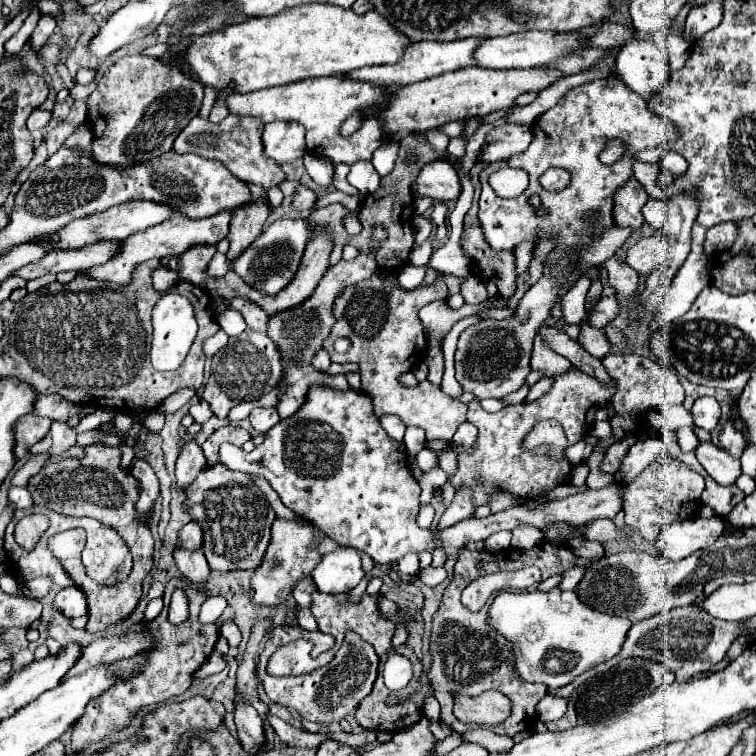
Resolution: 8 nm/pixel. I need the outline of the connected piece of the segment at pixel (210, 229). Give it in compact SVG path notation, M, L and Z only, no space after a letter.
M222 211L218 215L212 217L204 217L204 219L190 219L186 215L176 213L170 221L164 221L162 225L154 225L142 233L134 233L134 237L128 237L122 243L122 249L118 253L118 257L110 259L106 265L100 265L98 269L90 269L86 271L90 277L94 279L104 279L104 281L114 281L114 283L128 283L130 281L130 273L134 269L136 263L142 263L146 259L152 257L168 257L168 255L182 255L186 249L196 247L196 245L216 245L218 241L228 237L228 229L230 229L230 213Z

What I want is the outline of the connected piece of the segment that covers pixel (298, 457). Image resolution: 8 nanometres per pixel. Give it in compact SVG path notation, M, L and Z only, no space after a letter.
M328 387L310 389L310 397L296 417L274 425L266 433L264 443L256 445L254 451L246 453L242 447L230 443L220 445L218 463L232 471L264 477L288 509L314 521L338 545L364 551L376 563L390 563L406 553L434 553L436 549L446 555L458 555L470 541L484 541L492 533L506 529L512 531L518 523L544 529L554 521L580 525L598 517L614 519L622 509L624 493L624 485L610 483L602 489L588 489L566 499L550 501L538 509L516 505L486 519L464 519L434 535L434 531L424 531L416 523L420 485L408 469L404 445L394 441L374 415L372 399L358 395L354 389L336 391Z

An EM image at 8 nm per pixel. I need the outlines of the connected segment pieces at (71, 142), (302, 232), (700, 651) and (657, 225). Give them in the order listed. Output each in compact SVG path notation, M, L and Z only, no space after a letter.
M80 123L74 129L74 133L66 139L66 145L68 147L80 147L80 149L90 151L92 149L92 131L90 131L90 125L88 123Z
M280 219L274 221L266 231L262 231L234 261L230 261L230 269L244 279L246 285L260 291L262 295L274 297L282 289L286 289L296 271L300 269L304 247L308 241L308 219Z
M694 601L690 605L676 607L668 613L660 613L650 619L634 623L622 645L622 653L618 653L618 657L610 659L606 665L600 665L598 671L606 671L624 659L640 657L640 659L664 663L666 667L670 667L676 673L676 681L688 681L690 677L708 671L712 665L716 665L724 659L732 641L742 633L742 625L744 625L744 621L716 619L716 617L708 615Z
M648 199L648 203L642 207L644 219L652 229L662 229L666 225L666 211L668 205L662 199Z

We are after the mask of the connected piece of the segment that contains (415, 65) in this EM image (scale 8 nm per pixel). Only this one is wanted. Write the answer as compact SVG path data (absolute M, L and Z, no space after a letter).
M466 37L458 41L448 41L448 43L438 43L438 41L420 41L420 43L410 43L406 47L404 59L394 63L394 65L378 65L378 67L362 67L356 69L354 73L348 73L348 77L354 77L358 81L370 81L374 85L410 85L416 81L424 81L448 71L456 71L462 67L474 67L476 59L474 53L478 45L482 45L486 37Z

